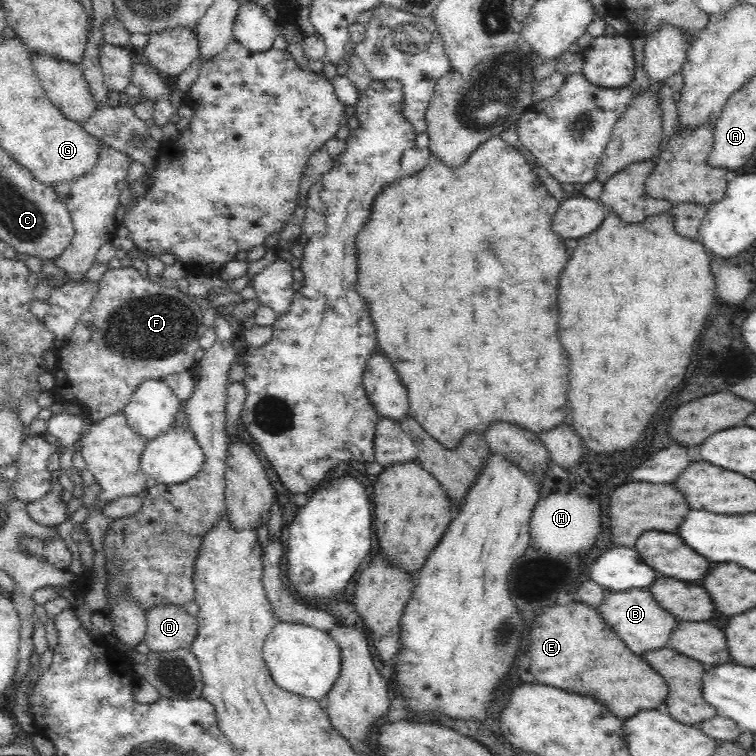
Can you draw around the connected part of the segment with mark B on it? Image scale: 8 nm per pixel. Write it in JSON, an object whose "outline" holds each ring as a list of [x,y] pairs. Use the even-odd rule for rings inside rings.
{"outline":[[[632,587],[626,591],[606,592],[602,602],[595,608],[602,622],[622,639],[628,650],[638,656],[651,649],[668,646],[671,629],[676,624],[674,616],[658,605],[647,588]]]}

